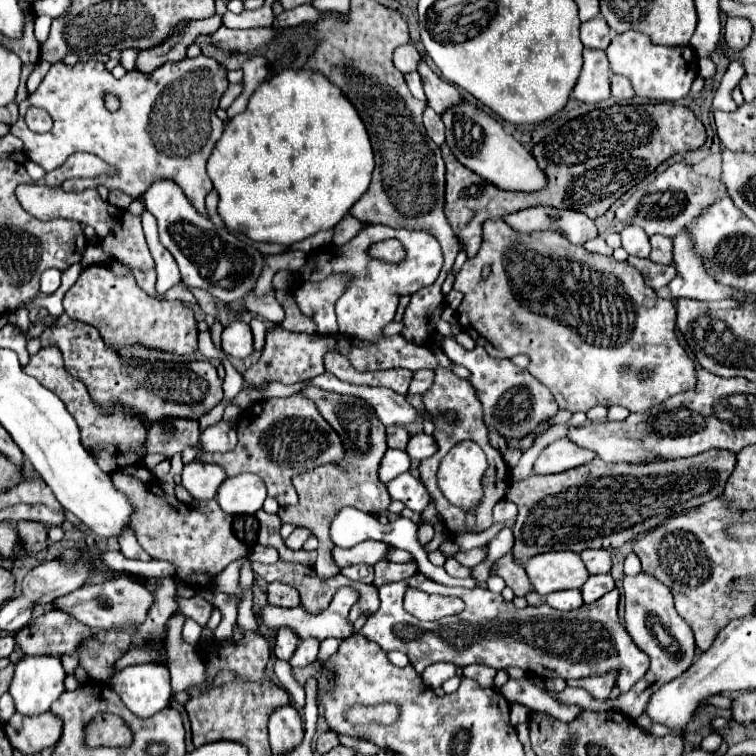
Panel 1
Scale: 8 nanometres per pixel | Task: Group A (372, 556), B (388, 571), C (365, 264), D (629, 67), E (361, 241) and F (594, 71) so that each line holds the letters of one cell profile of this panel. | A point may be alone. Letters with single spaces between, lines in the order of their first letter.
A
B
C E
D
F

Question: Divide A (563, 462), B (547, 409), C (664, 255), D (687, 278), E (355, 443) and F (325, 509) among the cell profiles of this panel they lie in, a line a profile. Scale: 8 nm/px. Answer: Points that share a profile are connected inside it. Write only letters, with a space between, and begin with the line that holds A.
A
B
C
D
E F

